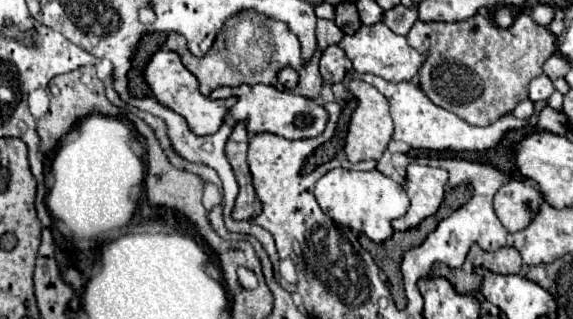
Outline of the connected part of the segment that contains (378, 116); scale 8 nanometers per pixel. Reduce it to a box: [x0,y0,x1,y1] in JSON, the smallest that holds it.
[345,80,393,162]

